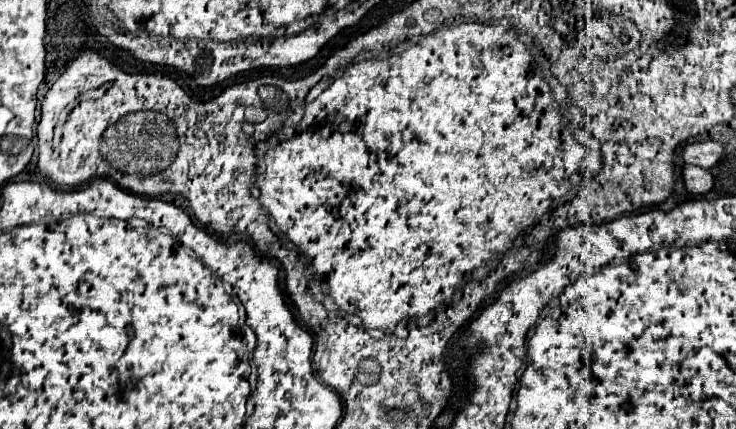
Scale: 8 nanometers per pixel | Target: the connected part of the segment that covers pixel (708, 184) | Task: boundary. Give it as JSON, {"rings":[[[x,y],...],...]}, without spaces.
{"rings":[[[684,166],[682,178],[684,178],[684,186],[690,194],[706,194],[714,184],[712,174],[698,166]]]}

